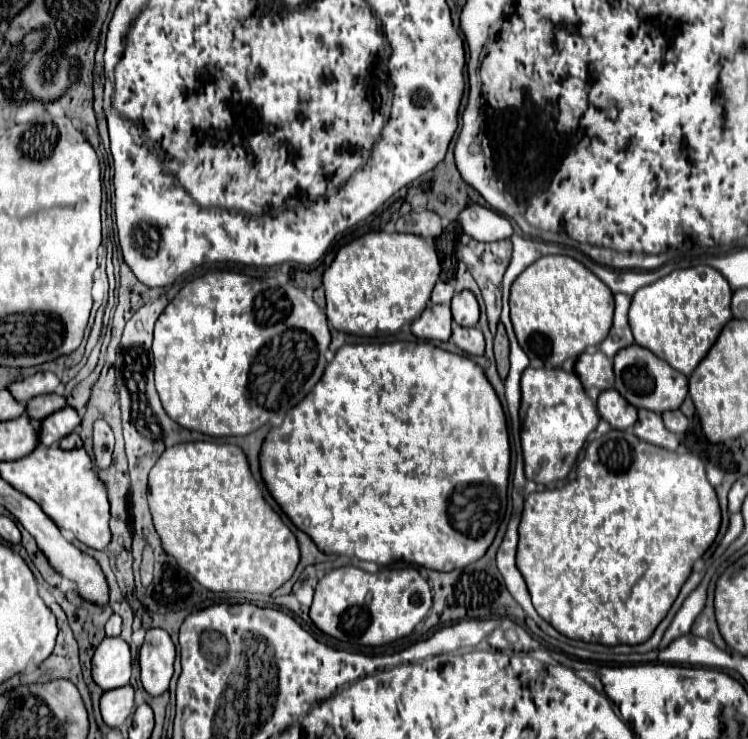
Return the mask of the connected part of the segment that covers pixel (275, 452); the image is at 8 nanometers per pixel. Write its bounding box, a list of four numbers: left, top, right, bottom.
[259,341,511,571]

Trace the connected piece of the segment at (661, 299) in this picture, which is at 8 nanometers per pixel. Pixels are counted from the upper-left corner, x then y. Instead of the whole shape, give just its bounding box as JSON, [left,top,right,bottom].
[629,265,731,377]

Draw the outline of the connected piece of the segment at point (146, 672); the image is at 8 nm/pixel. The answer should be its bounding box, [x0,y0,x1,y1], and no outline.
[139,629,175,697]

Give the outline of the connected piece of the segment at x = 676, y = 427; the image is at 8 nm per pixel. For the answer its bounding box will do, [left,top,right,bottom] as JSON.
[661,411,689,435]

